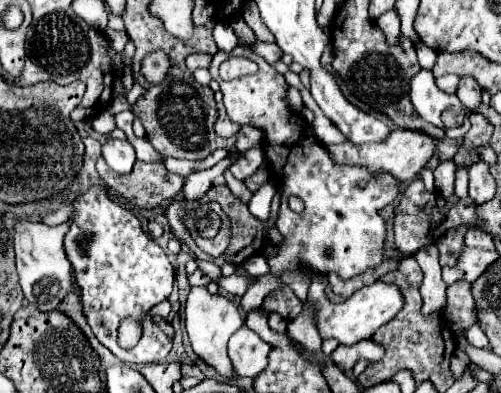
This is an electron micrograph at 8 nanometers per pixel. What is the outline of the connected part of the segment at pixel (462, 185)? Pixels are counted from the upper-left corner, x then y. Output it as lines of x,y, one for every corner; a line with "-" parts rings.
462,169
456,173
456,195
458,197
466,197
468,195
468,169

